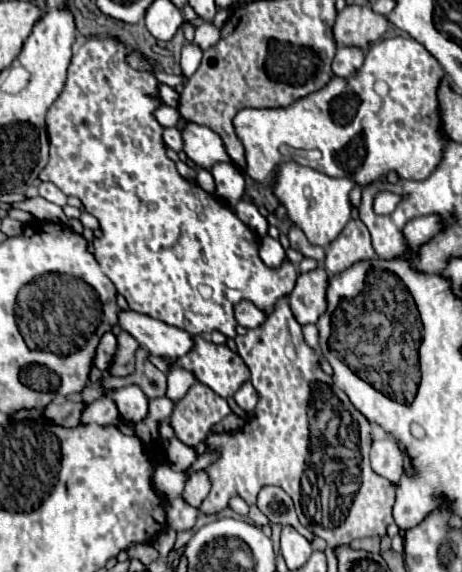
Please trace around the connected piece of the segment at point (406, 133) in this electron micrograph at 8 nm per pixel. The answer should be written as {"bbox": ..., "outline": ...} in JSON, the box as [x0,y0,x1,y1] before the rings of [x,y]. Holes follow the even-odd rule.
{"bbox":[232,36,446,186],"outline":[[[396,36],[388,40],[380,40],[370,46],[364,66],[352,78],[338,78],[334,76],[322,90],[298,98],[286,108],[244,108],[240,110],[232,124],[238,140],[244,146],[246,154],[246,174],[258,182],[270,178],[272,170],[280,162],[294,160],[302,166],[310,166],[326,176],[332,178],[348,178],[360,186],[366,186],[390,170],[396,170],[402,178],[408,180],[424,180],[428,178],[442,160],[442,152],[446,146],[442,134],[442,118],[438,110],[438,86],[444,78],[444,70],[438,60],[414,38],[410,36]],[[378,84],[386,84],[388,90],[378,94]],[[280,146],[294,146],[294,148],[318,148],[322,152],[320,160],[308,160],[304,156],[284,156]]]}

